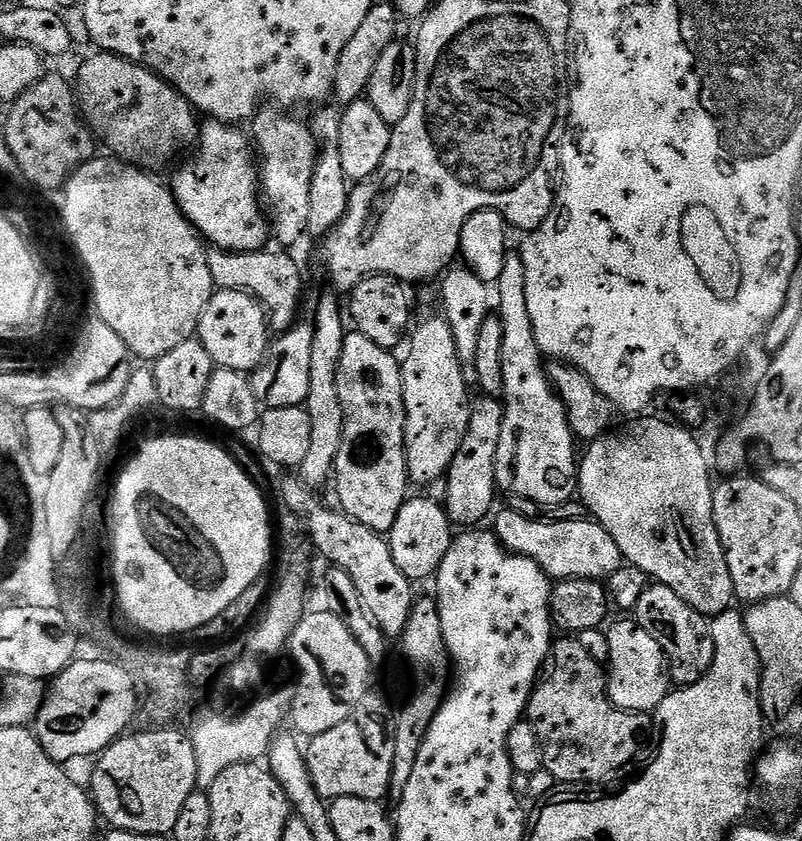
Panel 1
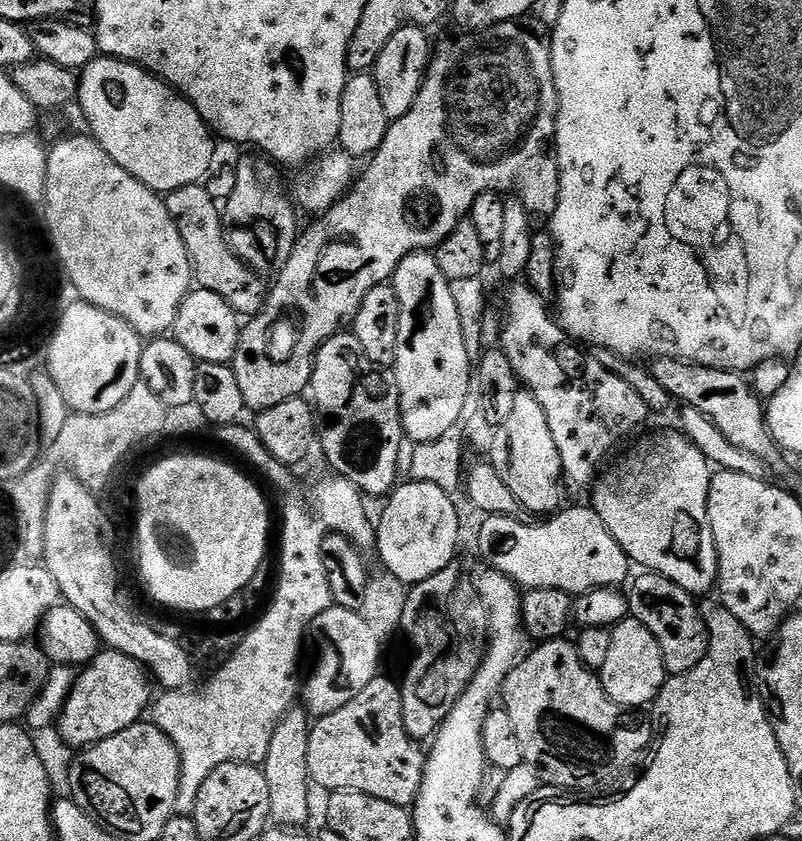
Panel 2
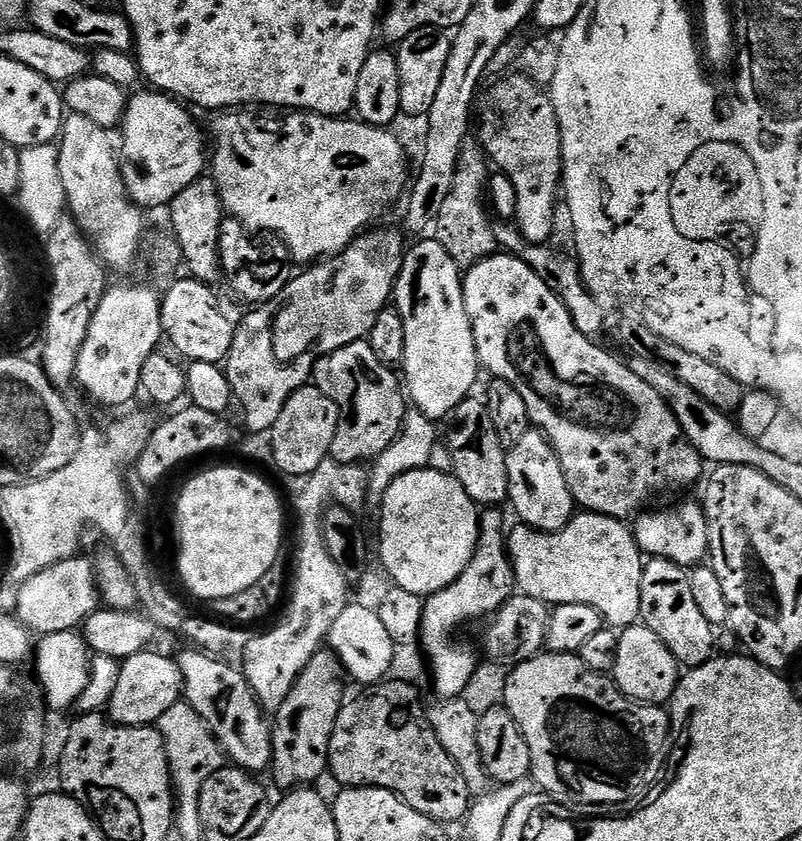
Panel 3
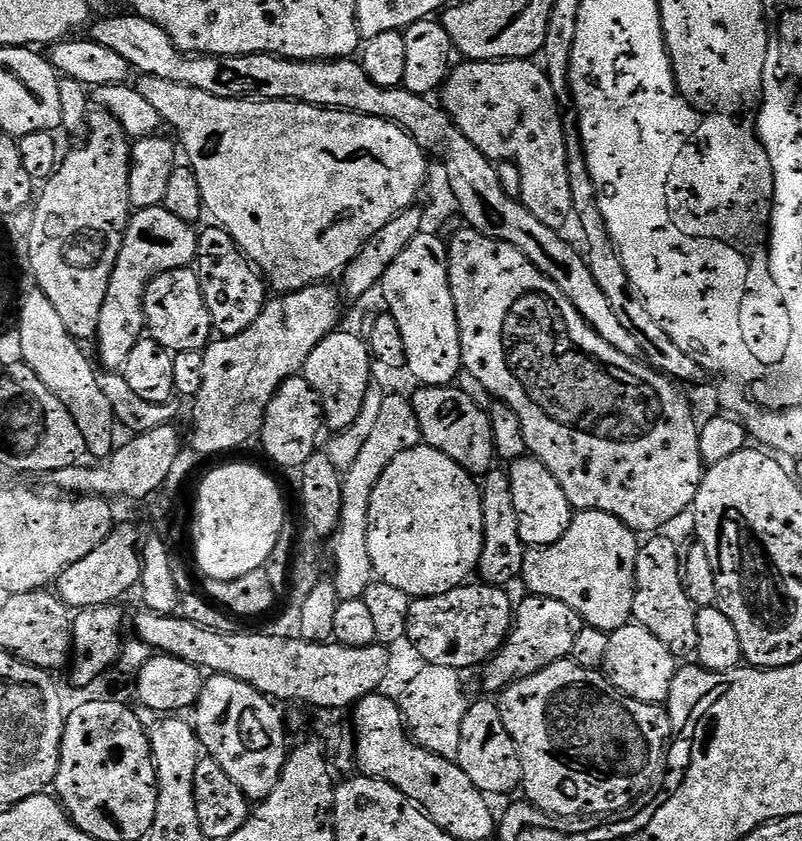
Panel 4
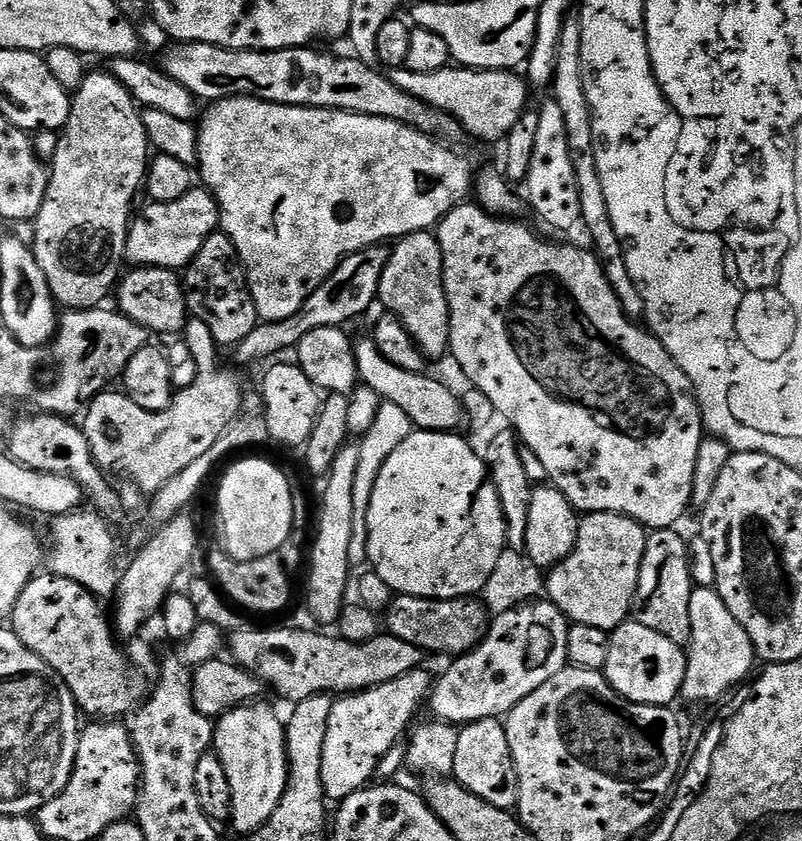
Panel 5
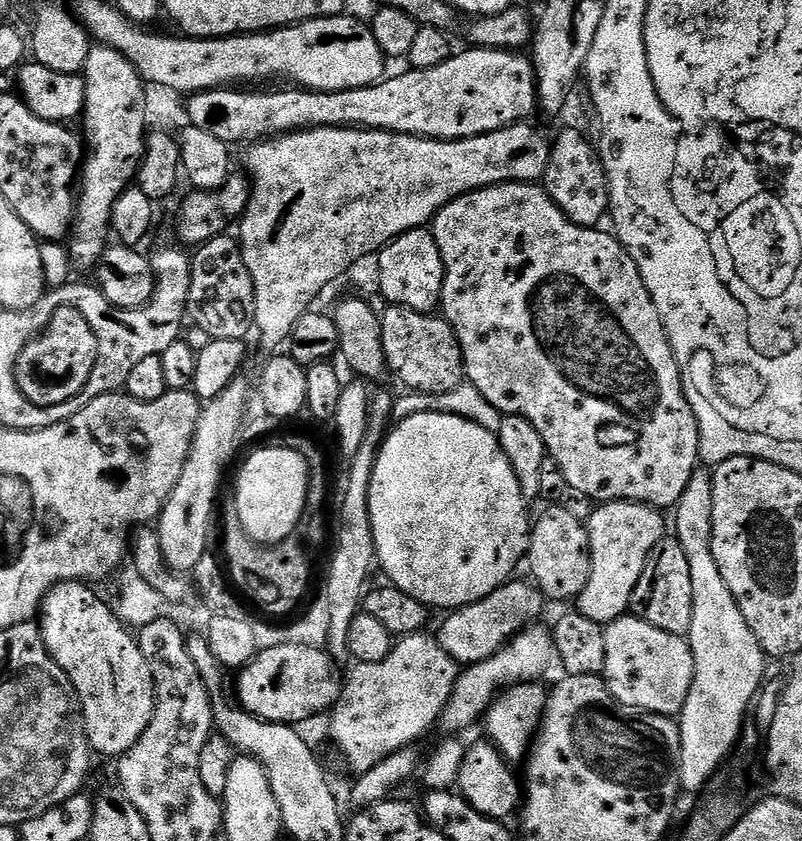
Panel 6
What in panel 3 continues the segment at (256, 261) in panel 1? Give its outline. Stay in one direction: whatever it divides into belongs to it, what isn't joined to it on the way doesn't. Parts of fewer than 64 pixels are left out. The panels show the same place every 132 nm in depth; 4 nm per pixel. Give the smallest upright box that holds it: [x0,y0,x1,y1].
[166,174,226,286]

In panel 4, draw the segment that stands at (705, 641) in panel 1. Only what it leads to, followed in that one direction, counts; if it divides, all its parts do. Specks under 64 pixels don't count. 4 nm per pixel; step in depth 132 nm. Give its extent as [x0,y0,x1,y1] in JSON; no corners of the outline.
[632,534,698,658]

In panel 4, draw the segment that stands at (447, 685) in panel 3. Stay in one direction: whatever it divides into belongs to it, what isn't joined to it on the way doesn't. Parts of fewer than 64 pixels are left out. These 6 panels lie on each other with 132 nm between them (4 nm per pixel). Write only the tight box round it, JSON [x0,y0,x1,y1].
[478,470,526,586]

